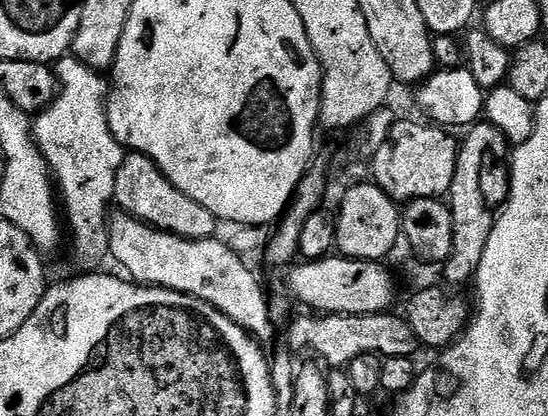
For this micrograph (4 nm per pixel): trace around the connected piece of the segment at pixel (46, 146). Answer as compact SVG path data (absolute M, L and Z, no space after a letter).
M64 56L54 63L55 79L59 82L59 93L33 118L33 133L39 151L51 171L57 198L65 215L65 226L71 229L71 258L83 272L91 272L104 257L110 255L107 219L113 206L117 168L121 168L125 148L113 136L107 119L107 92L109 82L100 71L89 68L74 56Z

